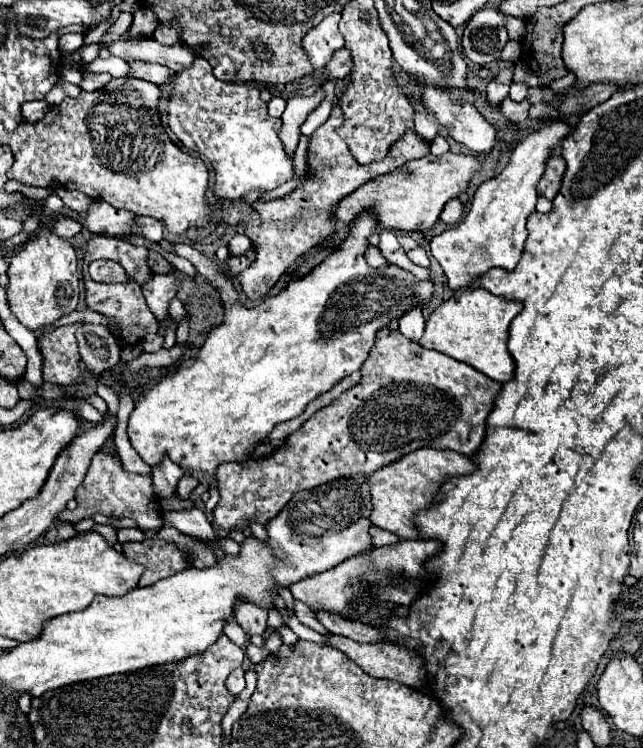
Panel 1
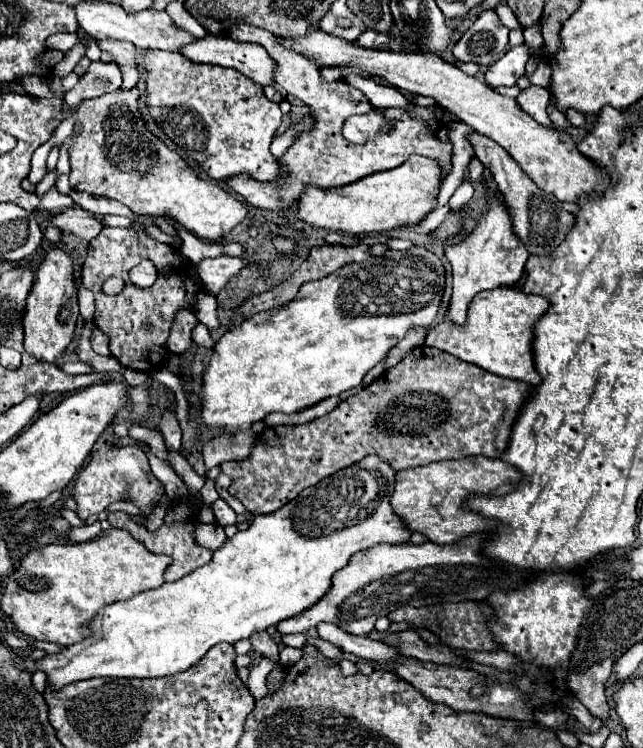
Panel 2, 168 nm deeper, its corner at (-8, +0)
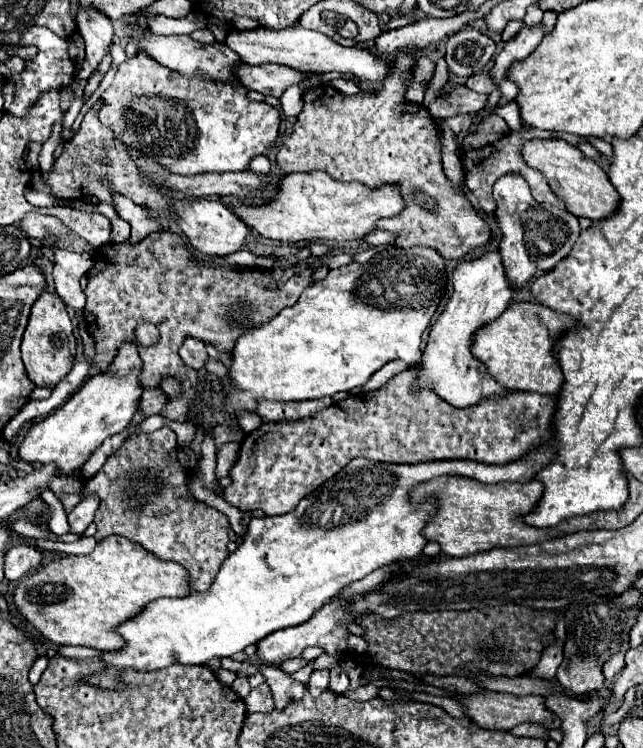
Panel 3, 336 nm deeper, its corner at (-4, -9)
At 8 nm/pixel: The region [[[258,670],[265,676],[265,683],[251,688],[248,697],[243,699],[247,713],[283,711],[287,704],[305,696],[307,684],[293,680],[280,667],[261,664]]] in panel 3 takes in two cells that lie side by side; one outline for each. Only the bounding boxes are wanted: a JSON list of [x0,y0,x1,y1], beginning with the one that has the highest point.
[[258,664,307,711],[243,683,275,714]]

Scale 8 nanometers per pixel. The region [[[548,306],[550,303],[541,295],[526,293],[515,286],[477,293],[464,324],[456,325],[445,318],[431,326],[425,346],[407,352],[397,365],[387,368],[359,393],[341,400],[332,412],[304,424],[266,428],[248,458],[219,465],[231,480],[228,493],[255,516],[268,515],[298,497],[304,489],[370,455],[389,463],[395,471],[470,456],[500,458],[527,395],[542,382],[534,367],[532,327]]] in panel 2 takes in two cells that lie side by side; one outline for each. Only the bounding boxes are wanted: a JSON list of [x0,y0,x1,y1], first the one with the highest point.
[[425,286,550,387],[219,346,531,516]]

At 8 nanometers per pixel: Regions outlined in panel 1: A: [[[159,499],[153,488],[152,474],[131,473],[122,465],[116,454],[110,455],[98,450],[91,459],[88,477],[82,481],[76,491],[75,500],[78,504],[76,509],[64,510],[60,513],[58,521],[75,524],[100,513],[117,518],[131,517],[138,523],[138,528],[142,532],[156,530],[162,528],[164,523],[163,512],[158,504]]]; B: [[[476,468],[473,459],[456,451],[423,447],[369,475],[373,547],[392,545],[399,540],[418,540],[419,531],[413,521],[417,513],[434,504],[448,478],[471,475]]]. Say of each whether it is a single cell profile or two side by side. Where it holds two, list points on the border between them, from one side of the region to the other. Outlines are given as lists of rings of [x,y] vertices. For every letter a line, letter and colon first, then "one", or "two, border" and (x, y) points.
A: one
B: two, border (373, 526), (385, 528), (393, 532), (399, 539)

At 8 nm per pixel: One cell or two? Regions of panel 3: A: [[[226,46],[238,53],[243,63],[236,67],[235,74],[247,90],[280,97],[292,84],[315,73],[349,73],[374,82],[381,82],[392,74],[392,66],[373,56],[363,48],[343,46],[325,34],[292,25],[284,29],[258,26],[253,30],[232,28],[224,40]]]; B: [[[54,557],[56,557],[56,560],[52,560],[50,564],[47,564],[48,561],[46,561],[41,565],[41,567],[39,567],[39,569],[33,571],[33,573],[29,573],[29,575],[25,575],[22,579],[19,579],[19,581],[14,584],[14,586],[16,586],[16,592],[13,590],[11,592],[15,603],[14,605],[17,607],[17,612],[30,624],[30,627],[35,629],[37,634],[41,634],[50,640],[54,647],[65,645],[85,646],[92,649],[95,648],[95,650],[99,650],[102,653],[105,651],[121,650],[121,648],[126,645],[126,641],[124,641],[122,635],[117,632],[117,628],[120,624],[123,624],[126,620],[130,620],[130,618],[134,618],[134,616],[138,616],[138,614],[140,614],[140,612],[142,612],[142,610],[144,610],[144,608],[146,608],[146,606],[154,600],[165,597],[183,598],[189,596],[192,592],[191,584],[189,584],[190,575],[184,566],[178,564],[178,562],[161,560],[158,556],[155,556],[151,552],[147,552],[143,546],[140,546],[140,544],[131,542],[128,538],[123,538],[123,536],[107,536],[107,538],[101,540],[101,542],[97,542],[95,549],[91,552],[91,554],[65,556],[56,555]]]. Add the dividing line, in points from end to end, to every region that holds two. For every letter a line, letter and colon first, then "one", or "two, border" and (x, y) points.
A: two, border (243, 63), (250, 65), (269, 62), (279, 63), (301, 71), (312, 71), (314, 73)
B: one

